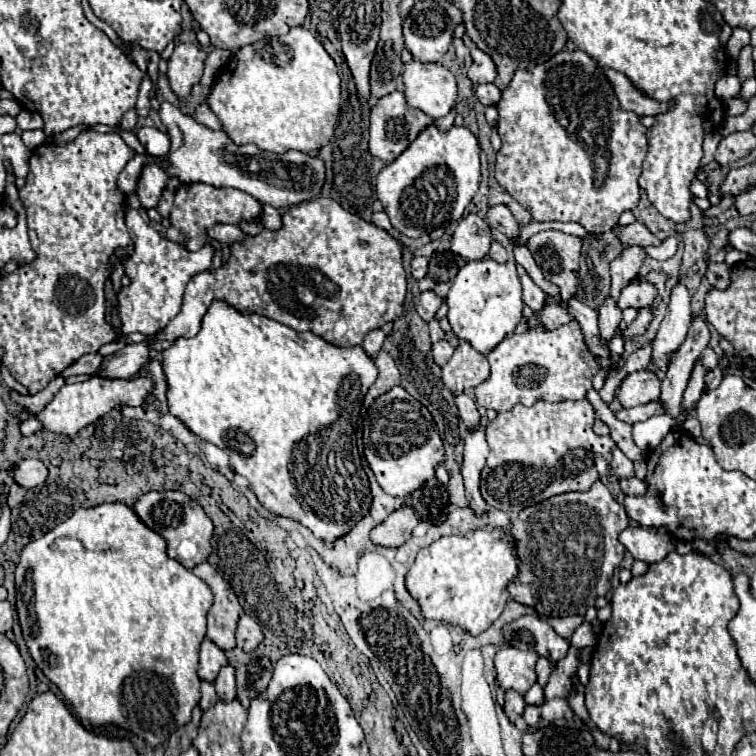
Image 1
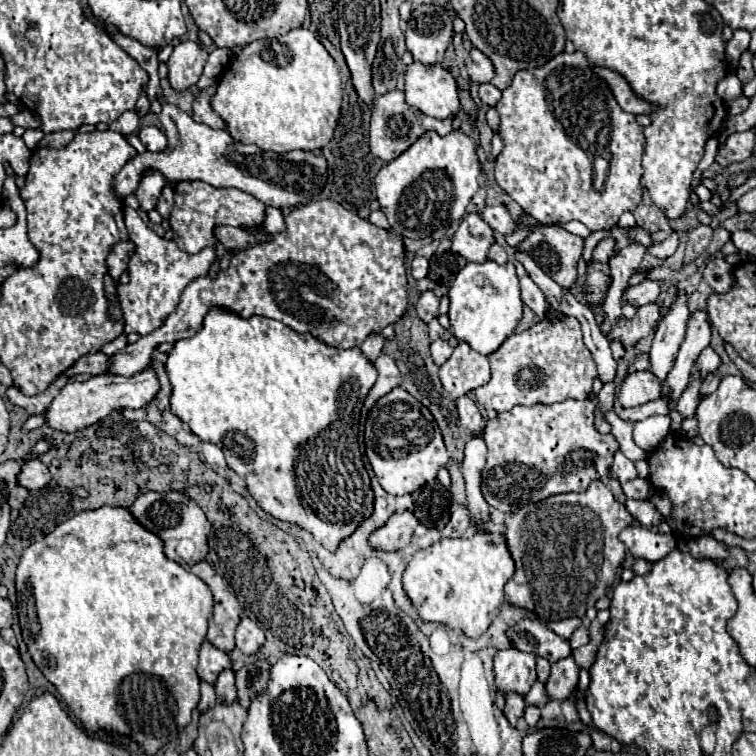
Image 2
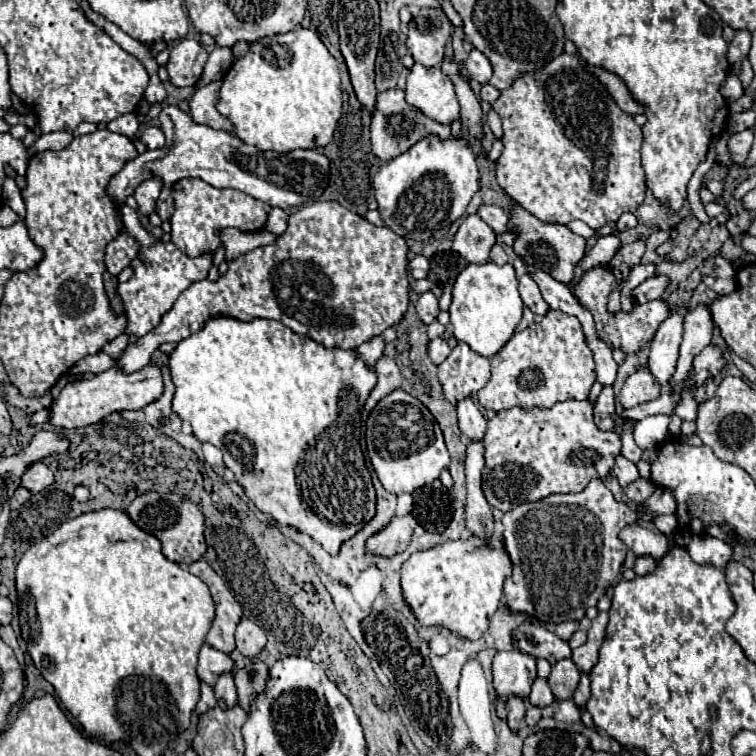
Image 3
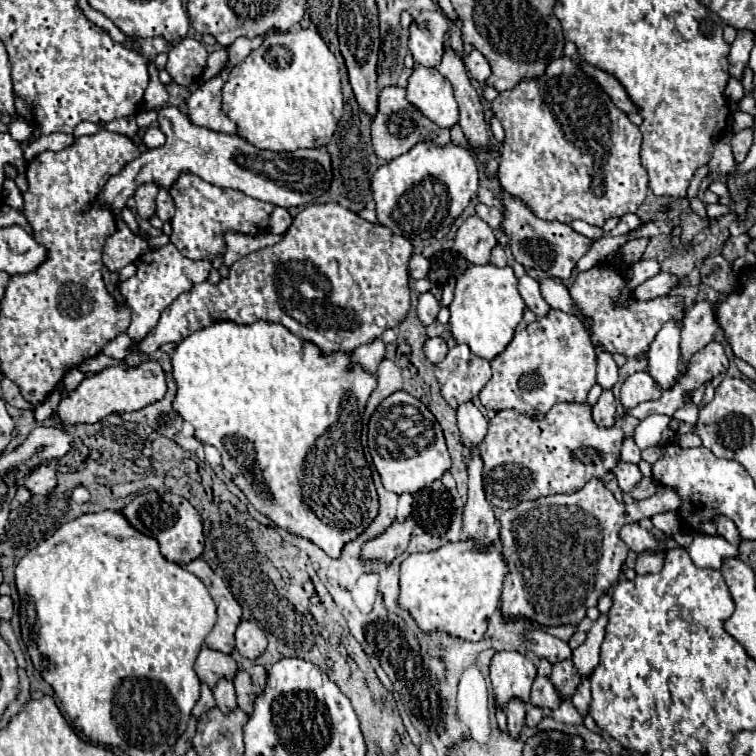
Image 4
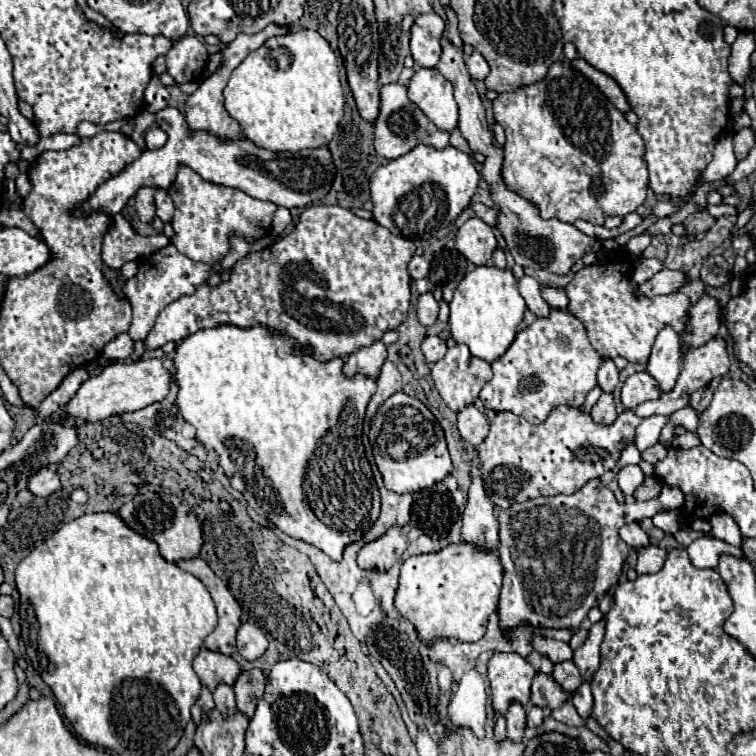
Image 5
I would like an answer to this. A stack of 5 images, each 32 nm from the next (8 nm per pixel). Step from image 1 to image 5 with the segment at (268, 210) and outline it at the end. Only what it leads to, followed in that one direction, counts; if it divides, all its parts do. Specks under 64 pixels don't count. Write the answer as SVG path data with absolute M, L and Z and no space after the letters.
M278 208L276 214L274 214L274 220L272 220L272 232L282 234L282 230L290 224L290 220L292 220L290 210L288 208Z

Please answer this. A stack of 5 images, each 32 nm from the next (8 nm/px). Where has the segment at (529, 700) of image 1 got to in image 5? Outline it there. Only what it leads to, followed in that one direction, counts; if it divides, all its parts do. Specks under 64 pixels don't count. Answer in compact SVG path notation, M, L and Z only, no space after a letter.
M542 672L534 676L534 682L532 682L532 704L534 706L554 710L554 708L560 708L568 698L572 698L572 694L562 690L560 684L552 676L542 674Z

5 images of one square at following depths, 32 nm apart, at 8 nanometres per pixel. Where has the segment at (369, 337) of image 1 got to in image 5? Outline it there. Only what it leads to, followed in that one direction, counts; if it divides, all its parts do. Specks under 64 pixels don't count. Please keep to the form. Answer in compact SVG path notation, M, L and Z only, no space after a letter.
M374 342L368 348L360 348L350 354L344 362L344 374L352 378L354 374L362 374L368 378L378 378L382 364L386 362L386 346L382 342Z

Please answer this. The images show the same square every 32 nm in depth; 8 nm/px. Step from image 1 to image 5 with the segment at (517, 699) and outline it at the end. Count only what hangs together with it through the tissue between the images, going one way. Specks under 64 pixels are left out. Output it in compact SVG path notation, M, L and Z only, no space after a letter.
M512 704L506 712L506 726L508 726L508 738L512 742L520 742L526 728L526 710L520 704Z

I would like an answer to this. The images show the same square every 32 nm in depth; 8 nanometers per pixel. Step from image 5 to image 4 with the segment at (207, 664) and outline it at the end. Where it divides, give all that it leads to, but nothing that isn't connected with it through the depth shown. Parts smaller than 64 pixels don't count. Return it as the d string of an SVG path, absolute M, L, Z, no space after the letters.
M202 646L200 654L194 662L194 670L196 670L200 682L208 684L214 690L214 686L220 678L234 680L234 674L238 672L238 664L234 662L232 656L222 654L218 650L210 650L208 646Z

